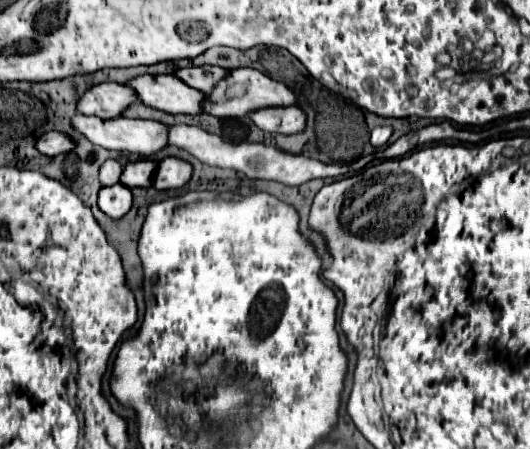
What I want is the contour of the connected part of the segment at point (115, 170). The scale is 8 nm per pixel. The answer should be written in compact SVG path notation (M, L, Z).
M110 159L100 167L100 183L102 185L116 185L120 179L120 173L122 173L122 165L118 161Z

